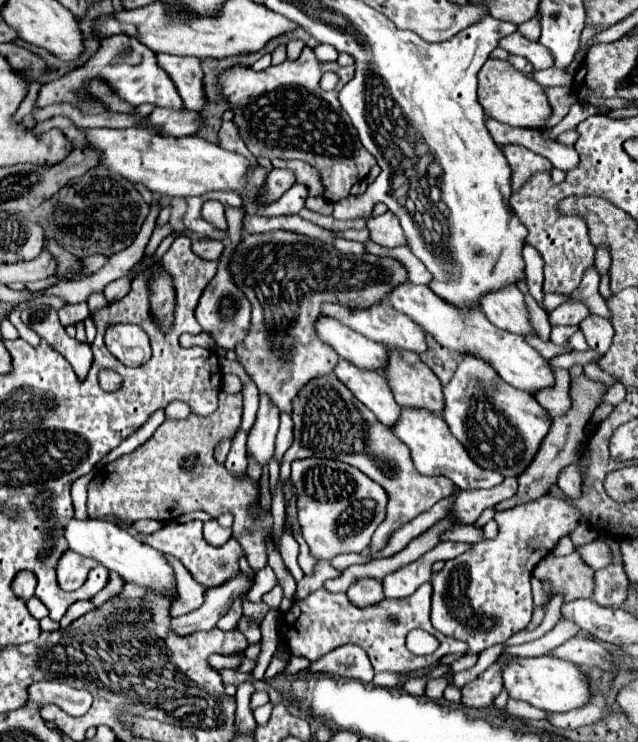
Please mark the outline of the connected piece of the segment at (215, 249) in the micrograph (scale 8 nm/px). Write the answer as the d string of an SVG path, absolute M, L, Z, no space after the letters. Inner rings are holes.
M195 239L193 241L193 251L195 255L199 255L201 259L219 259L221 253L223 253L223 243L221 241L215 241L215 239Z

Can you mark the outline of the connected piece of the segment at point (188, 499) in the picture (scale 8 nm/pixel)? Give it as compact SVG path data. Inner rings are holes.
M219 393L219 407L213 415L200 416L191 413L189 417L182 420L166 419L157 427L151 439L147 439L141 447L137 447L133 453L123 455L109 463L105 471L95 475L95 479L89 483L89 499L87 499L87 511L91 517L109 517L113 515L115 519L121 521L123 527L133 525L139 519L157 519L157 521L171 521L177 519L179 515L191 513L191 511L205 511L215 515L221 513L231 513L235 523L233 523L233 537L239 539L239 545L243 547L247 561L253 571L259 571L267 563L267 553L265 553L265 543L263 537L265 533L271 531L273 519L261 509L261 523L253 523L249 519L247 507L259 497L259 487L245 477L243 481L235 479L225 465L219 465L213 459L213 449L221 439L233 439L235 433L239 431L241 425L241 413L243 413L243 395L241 393Z

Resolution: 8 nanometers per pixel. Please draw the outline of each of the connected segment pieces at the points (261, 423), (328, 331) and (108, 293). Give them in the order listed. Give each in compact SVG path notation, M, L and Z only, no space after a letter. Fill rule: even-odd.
M263 395L257 411L257 421L247 437L247 457L255 459L261 467L269 465L273 457L277 429L279 429L279 411Z
M321 315L321 319L315 321L315 333L319 339L323 339L323 343L331 345L339 357L355 363L361 369L379 371L387 363L387 349L381 343L359 335L335 317Z
M125 275L125 277L117 279L117 281L111 281L105 287L103 295L107 297L107 301L117 301L117 299L123 299L129 293L129 289L131 289L131 279Z

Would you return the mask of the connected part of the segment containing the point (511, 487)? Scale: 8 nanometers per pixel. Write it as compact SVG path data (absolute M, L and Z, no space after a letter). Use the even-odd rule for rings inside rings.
M505 477L503 483L499 483L499 487L461 491L455 499L451 515L455 515L455 519L461 521L463 525L475 523L487 507L493 507L493 505L513 497L515 491L517 491L517 479L515 477Z

